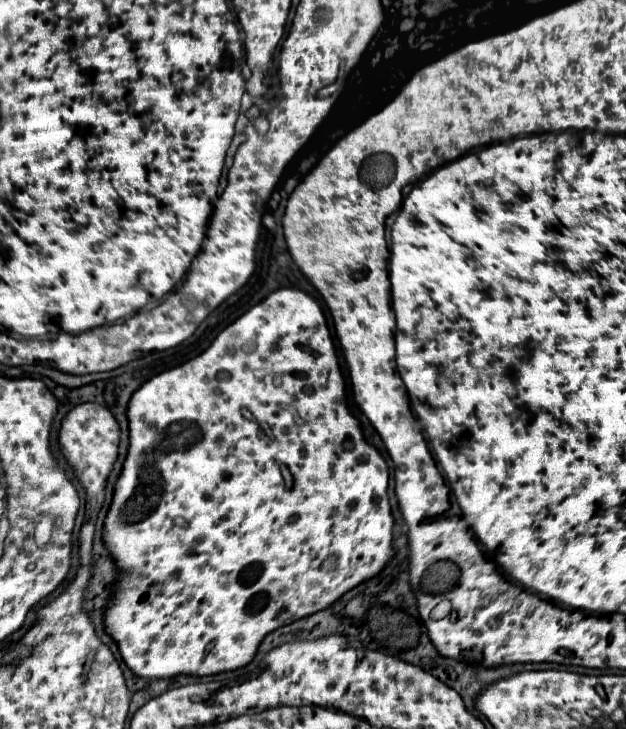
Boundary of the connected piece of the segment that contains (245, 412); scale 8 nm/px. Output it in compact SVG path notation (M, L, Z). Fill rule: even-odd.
M280 288L272 292L268 298L264 298L260 304L250 308L234 324L224 328L214 338L210 348L204 350L200 356L188 360L182 366L176 366L172 370L154 376L132 394L128 404L130 448L122 468L122 476L116 482L112 506L104 522L104 542L108 546L110 556L116 560L118 568L122 570L116 586L116 596L108 604L104 622L108 634L116 640L124 662L136 676L140 678L172 678L178 674L206 676L206 674L218 674L224 670L242 668L254 658L262 638L268 632L276 630L276 626L290 624L298 618L304 618L308 614L326 608L350 588L376 576L392 558L394 518L390 514L390 504L388 504L388 466L380 456L380 452L366 444L360 430L360 422L350 414L350 408L346 404L348 398L344 392L346 386L342 384L344 378L340 372L338 356L320 304L316 302L316 298L308 296L302 290ZM326 398L330 400L332 406L324 402ZM282 466L290 470L292 480L286 480L282 476ZM328 556L336 556L336 568L320 570ZM282 612L286 614L284 618L280 618Z

